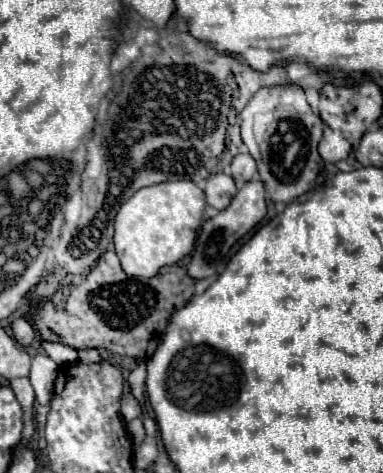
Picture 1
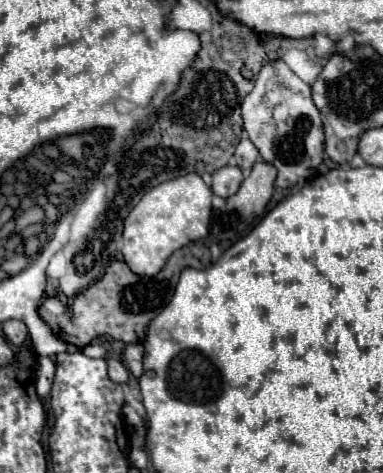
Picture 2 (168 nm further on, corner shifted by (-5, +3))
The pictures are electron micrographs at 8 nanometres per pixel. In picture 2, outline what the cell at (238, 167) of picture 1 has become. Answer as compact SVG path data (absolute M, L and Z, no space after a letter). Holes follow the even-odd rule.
M242 139L242 141L238 143L238 147L236 147L234 157L236 157L236 161L238 161L238 167L240 167L244 173L248 173L248 171L254 167L254 163L258 161L260 153L258 153L258 149L252 145L250 139Z

